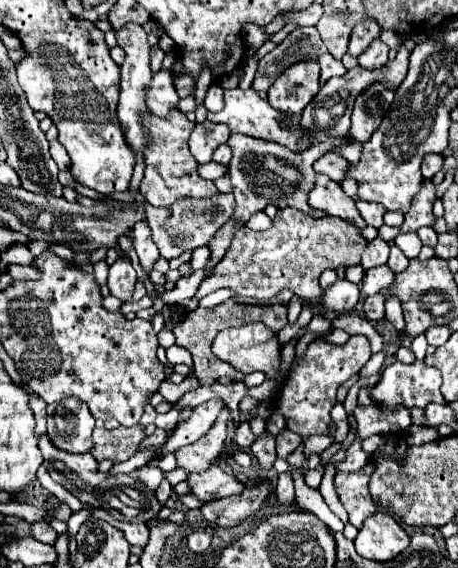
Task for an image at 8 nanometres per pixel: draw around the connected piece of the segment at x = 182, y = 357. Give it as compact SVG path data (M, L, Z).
M172 345L172 347L166 349L166 357L168 357L168 361L170 361L172 365L176 365L176 363L184 363L184 365L188 365L188 367L191 368L190 373L193 372L192 355L186 353L186 349L180 349L178 345Z

